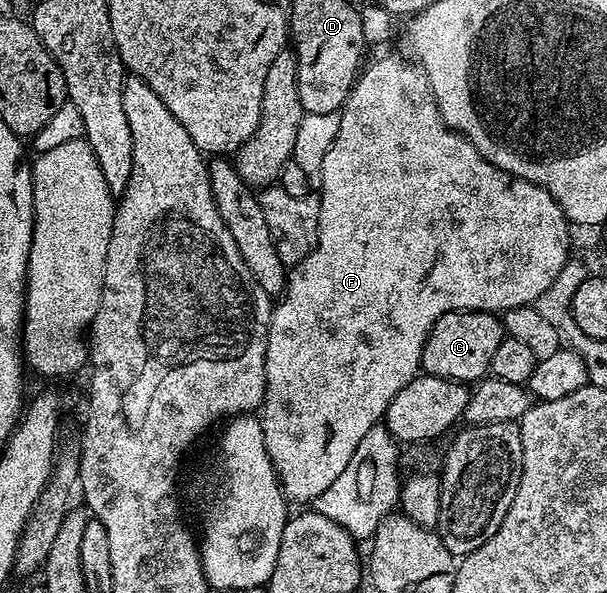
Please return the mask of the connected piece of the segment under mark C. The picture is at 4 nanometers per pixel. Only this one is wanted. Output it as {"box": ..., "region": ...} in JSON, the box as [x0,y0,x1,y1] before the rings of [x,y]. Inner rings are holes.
{"box":[421,310,506,382],"region":[[[458,310],[443,314],[425,339],[421,355],[424,375],[476,382],[489,372],[491,358],[495,358],[495,350],[499,350],[499,342],[506,335],[502,321],[494,313]]]}

